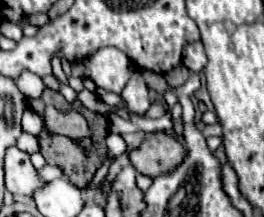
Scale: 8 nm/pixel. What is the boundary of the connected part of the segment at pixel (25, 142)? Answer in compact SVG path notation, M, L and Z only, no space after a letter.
M24 133L20 135L20 139L16 139L16 147L20 147L20 151L24 153L36 153L38 145L36 145L36 137Z

